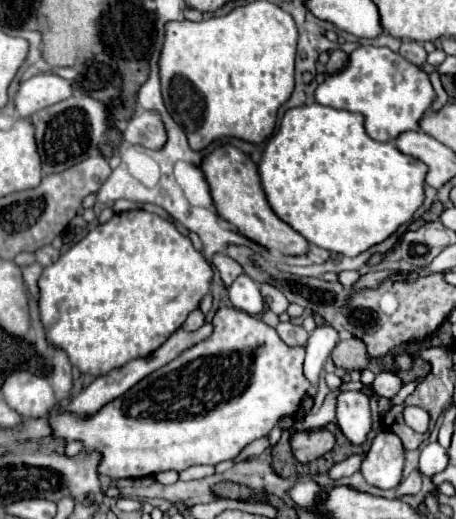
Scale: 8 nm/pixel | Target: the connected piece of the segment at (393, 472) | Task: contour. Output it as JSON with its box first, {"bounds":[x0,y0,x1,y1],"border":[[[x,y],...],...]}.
{"bounds":[360,431,404,489],"border":[[[380,431],[360,465],[360,473],[374,487],[396,489],[402,481],[402,467],[404,447],[400,437],[392,435],[390,431]]]}

